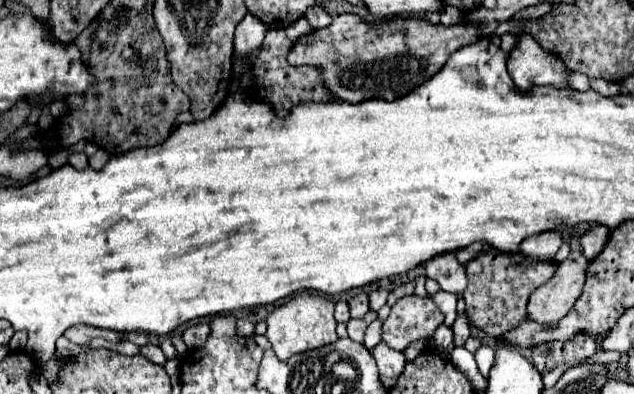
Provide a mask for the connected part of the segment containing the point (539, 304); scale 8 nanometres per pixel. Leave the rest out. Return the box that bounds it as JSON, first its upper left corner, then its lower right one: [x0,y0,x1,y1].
[527,250,591,324]

